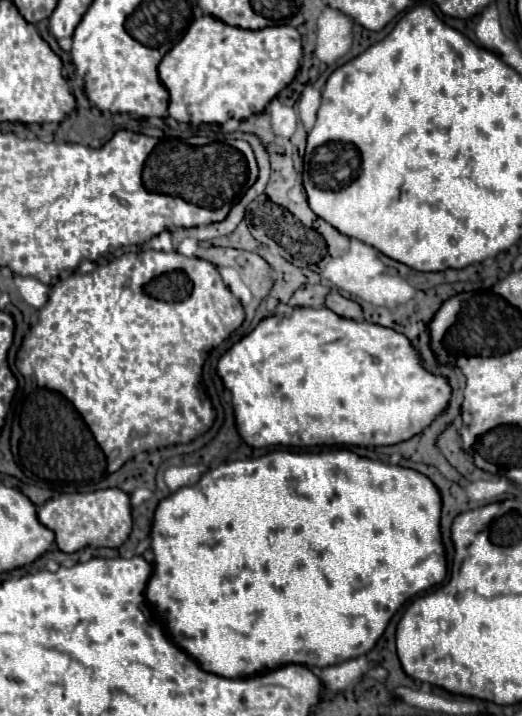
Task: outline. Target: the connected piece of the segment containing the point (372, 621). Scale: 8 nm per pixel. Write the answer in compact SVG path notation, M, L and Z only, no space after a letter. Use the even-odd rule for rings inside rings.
M346 449L310 453L276 450L260 457L220 464L218 468L204 472L194 486L184 486L158 504L152 524L152 552L156 566L148 582L146 598L164 618L172 640L194 656L206 672L226 678L248 678L272 672L284 664L306 664L316 668L340 664L370 652L384 634L390 618L408 598L430 590L446 578L440 514L442 496L428 476L412 468L368 460Z

